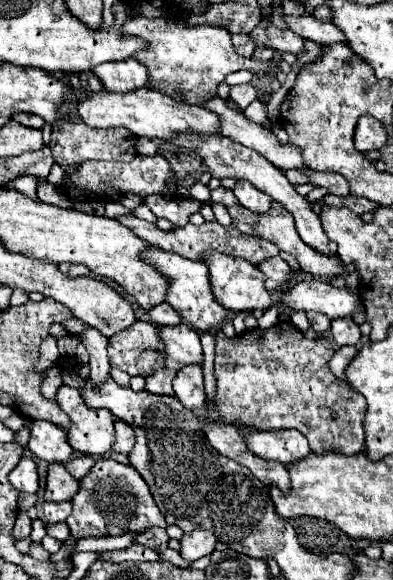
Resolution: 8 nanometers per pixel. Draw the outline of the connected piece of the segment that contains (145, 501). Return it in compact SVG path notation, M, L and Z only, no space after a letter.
M97 460L91 472L79 482L79 492L71 500L73 512L65 520L75 540L83 536L121 536L125 532L143 532L151 526L167 526L145 480L135 468L115 460Z

